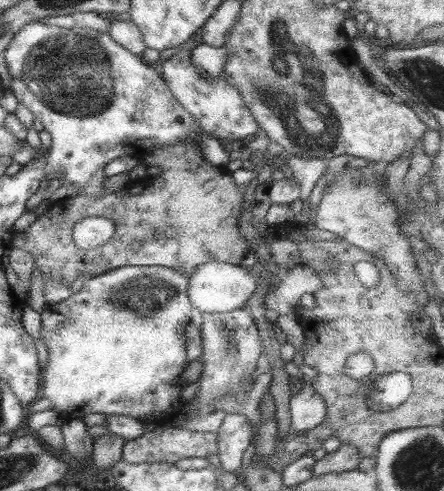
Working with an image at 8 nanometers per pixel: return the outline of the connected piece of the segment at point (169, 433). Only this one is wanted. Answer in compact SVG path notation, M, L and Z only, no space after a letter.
M158 426L144 432L139 438L123 443L120 460L127 464L139 463L173 463L184 458L206 458L209 454L217 454L216 434L213 432L194 432L165 426Z

